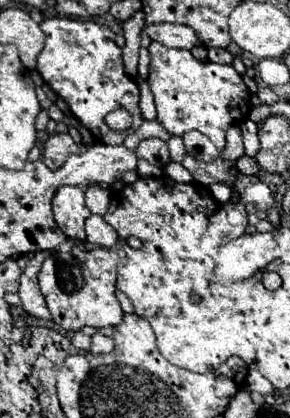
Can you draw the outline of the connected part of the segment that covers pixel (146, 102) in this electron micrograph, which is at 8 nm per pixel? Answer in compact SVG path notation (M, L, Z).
M138 79L138 83L140 83L140 91L142 91L142 97L140 97L142 115L144 115L146 119L154 119L154 117L156 117L156 103L154 103L154 99L152 99L152 89L150 89L148 83L142 81L142 79Z

